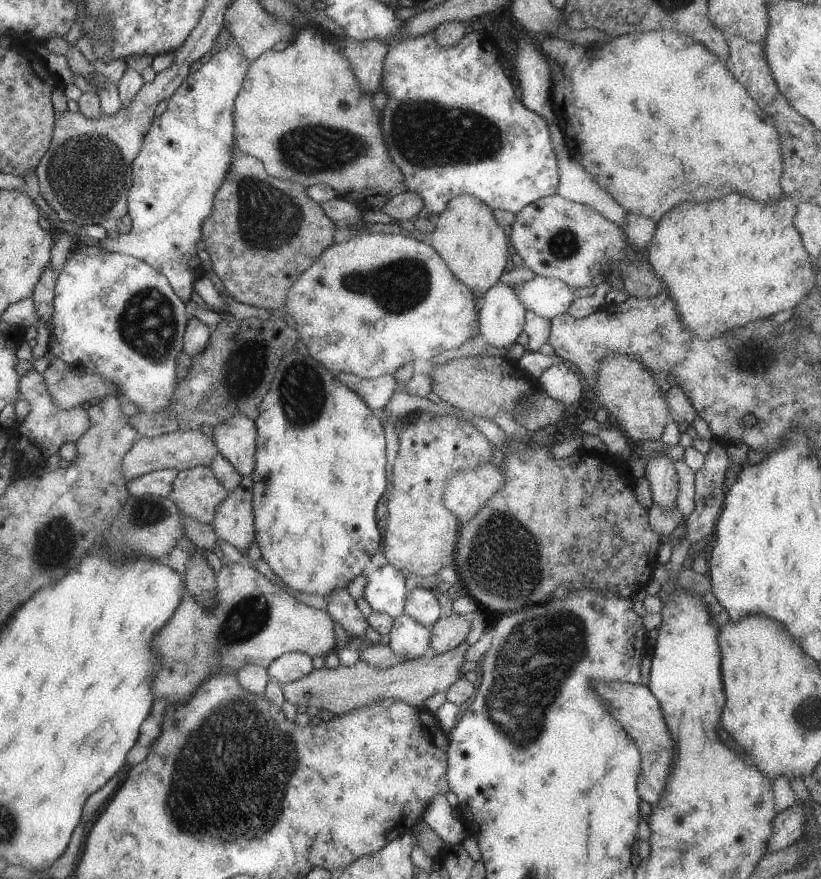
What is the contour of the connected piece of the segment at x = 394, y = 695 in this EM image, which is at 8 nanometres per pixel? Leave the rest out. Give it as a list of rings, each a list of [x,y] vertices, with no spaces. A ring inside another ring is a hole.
[[[467,641],[445,653],[420,657],[398,663],[387,669],[377,669],[362,660],[351,667],[340,665],[336,669],[314,669],[301,679],[282,684],[285,700],[292,704],[316,706],[343,715],[355,708],[365,707],[384,699],[400,699],[415,707],[424,708],[423,702],[436,692],[445,691],[462,678],[460,668],[465,661],[465,652],[470,648]]]

